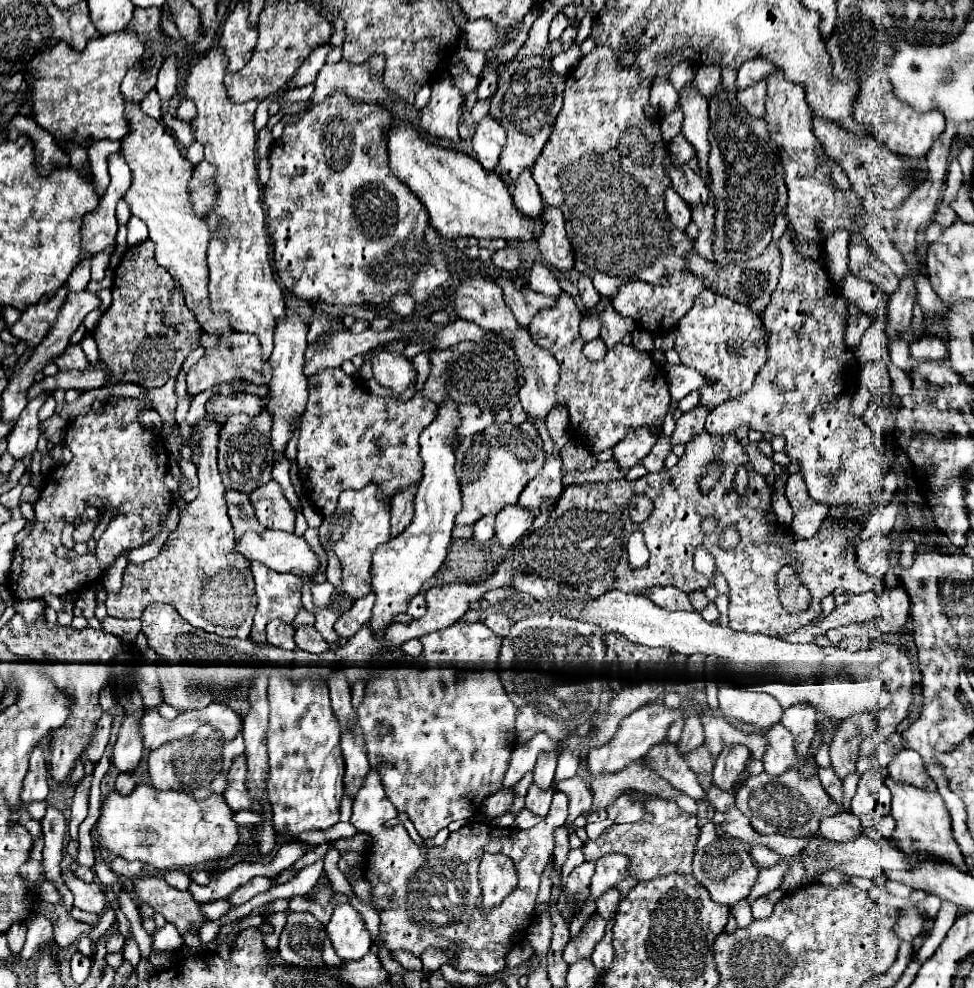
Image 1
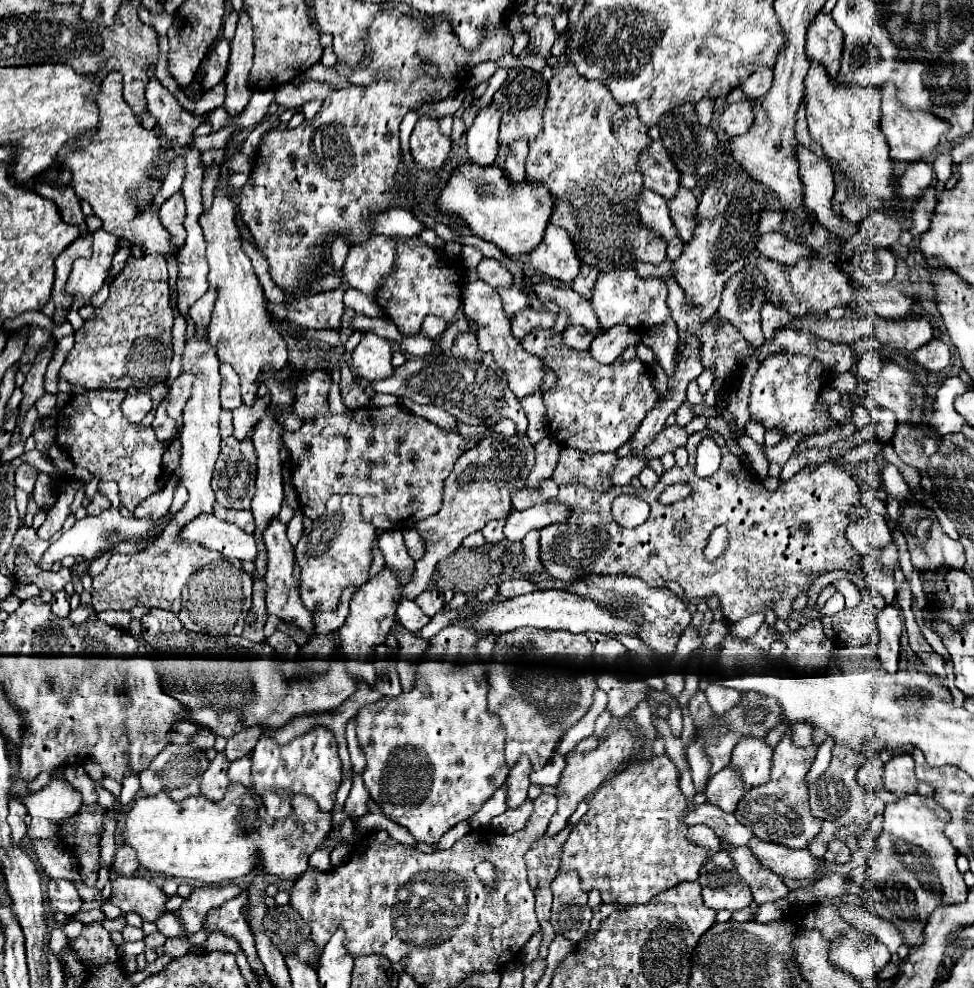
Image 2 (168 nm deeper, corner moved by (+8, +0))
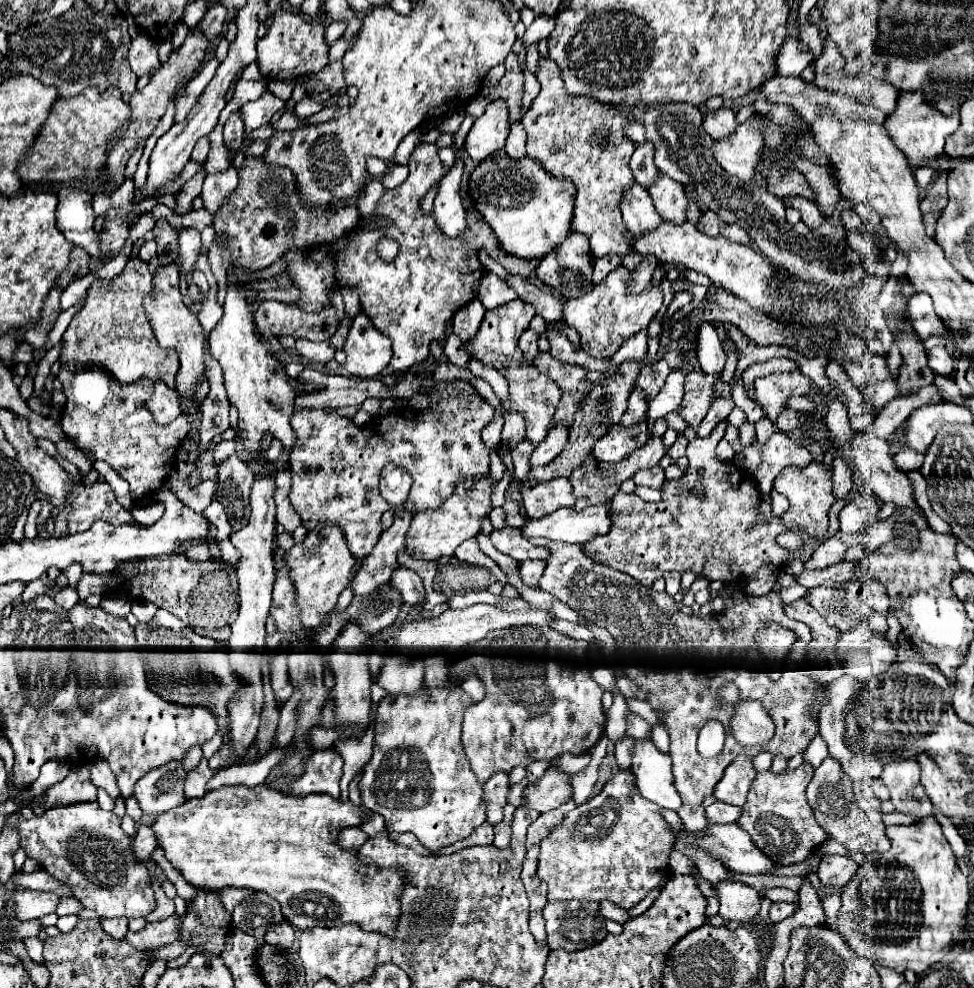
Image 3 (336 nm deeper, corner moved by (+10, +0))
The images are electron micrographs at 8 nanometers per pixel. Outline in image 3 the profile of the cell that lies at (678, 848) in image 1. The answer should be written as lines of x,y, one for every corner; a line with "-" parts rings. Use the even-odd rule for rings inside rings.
630,768
618,770
604,784
598,796
568,812
564,824
554,828
550,836
542,840
538,876
548,884
548,900
610,900
616,906
628,910
644,900
652,890
662,888
672,874
668,856
672,852
674,834
670,832
670,826
660,810
662,808
658,804
646,802
646,798
638,792
636,778

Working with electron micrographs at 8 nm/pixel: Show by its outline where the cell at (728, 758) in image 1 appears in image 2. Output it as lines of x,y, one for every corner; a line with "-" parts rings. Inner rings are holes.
728,766
722,772
718,772
716,776
712,776
712,780
706,786
708,802
722,808
724,812
734,812
740,802
740,796
744,796
742,780
732,770
732,766

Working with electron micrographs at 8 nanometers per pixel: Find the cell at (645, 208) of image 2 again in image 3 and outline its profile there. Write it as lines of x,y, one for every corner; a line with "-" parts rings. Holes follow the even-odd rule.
634,184
632,188
628,188
624,192
620,210
622,210
622,218
624,218
632,238
640,238
640,236
656,230
662,224
662,218
654,208
654,202
652,202
648,190
642,188
640,184

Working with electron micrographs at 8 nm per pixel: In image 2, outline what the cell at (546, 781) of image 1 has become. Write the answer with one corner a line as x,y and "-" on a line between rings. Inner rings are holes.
528,756
518,758
516,764
510,768
508,778
506,778
506,806
508,810
514,810
516,806
520,806
522,802
526,802
526,794
528,794
528,786
530,786
530,772
532,766
528,762

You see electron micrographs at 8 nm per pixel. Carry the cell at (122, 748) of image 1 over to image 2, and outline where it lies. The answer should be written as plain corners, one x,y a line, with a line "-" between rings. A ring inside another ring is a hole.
132,774
122,782
122,794
120,794
120,804
130,808
130,804
136,800
140,792
140,780
138,778
132,778

